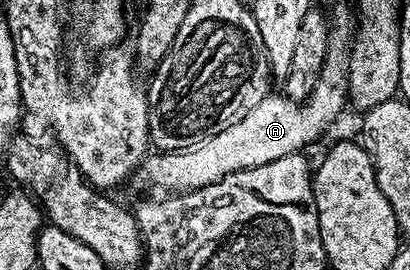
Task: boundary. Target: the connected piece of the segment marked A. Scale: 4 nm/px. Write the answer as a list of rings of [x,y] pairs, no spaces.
[[[331,47],[323,63],[319,83],[315,83],[315,89],[306,101],[293,101],[284,95],[265,97],[256,107],[251,107],[251,111],[247,111],[239,123],[231,123],[227,131],[208,134],[186,149],[157,151],[146,156],[139,166],[139,173],[151,184],[158,185],[161,191],[174,194],[202,189],[235,171],[263,167],[263,163],[283,159],[283,155],[302,152],[306,148],[304,145],[319,140],[321,132],[340,115],[341,108],[347,105],[348,96],[349,49]]]

